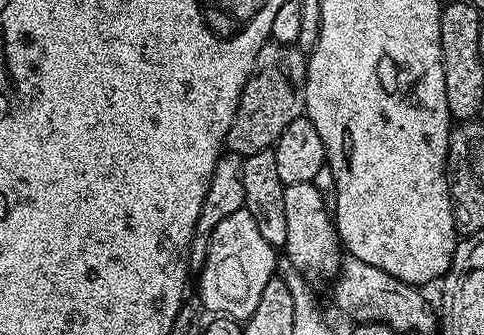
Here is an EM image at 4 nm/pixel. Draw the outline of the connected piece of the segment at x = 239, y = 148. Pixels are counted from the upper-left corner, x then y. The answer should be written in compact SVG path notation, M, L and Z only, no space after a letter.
M266 43L253 65L253 74L241 92L235 119L227 131L225 149L243 159L264 149L272 149L279 135L305 112L305 80L309 62L296 45Z

